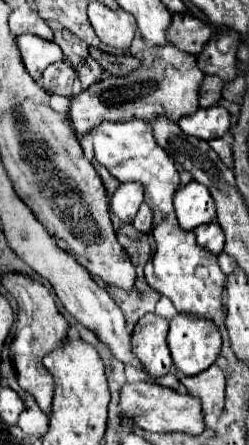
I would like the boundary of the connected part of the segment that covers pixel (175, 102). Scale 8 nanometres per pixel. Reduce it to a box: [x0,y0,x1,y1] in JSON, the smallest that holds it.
[72,45,204,133]

